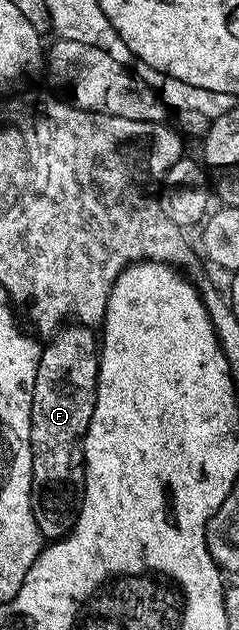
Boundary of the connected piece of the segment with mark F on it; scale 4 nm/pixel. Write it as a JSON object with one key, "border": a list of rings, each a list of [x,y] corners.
{"border":[[[76,321],[70,322],[68,325],[62,326],[60,329],[52,332],[53,339],[47,342],[41,348],[41,356],[37,362],[37,372],[35,373],[35,385],[33,386],[33,408],[31,409],[31,457],[33,458],[33,472],[31,473],[31,509],[35,521],[39,525],[42,536],[46,540],[56,541],[63,538],[73,530],[73,523],[77,520],[79,510],[79,500],[81,492],[85,489],[85,434],[89,428],[89,422],[93,416],[95,409],[95,401],[97,400],[97,361],[99,358],[99,339],[95,334],[94,328],[84,326]]]}

